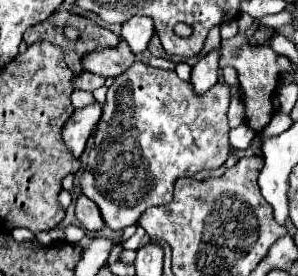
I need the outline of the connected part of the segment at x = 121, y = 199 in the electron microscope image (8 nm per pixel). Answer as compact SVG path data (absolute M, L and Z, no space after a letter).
M135 62L115 78L79 182L81 192L97 204L105 226L117 232L137 224L147 208L173 200L173 186L179 178L225 164L229 100L231 86L225 82L197 96L191 82L179 80L173 70L157 70L143 62Z

